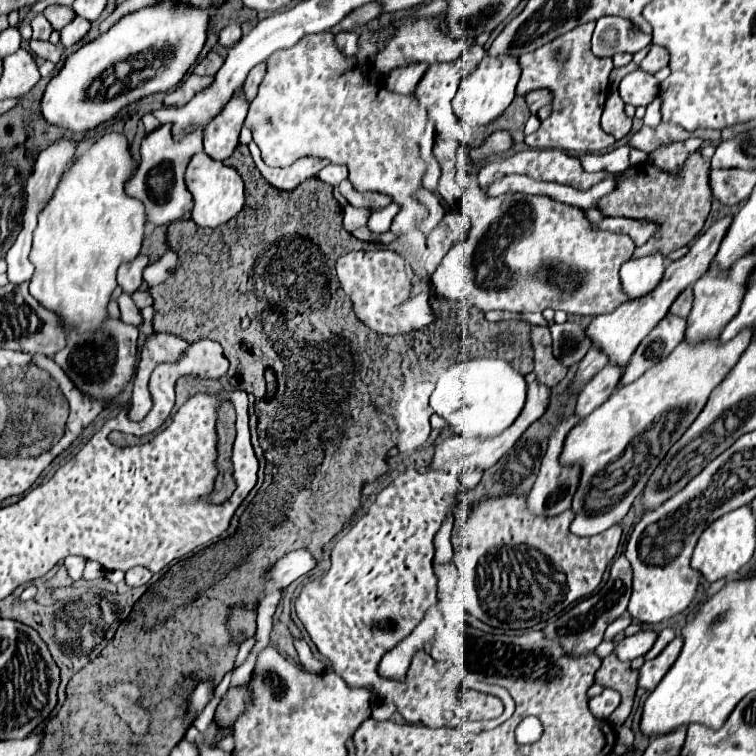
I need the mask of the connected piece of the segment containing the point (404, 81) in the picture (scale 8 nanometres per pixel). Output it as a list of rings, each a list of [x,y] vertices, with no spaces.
[[[409,65],[409,69],[395,69],[385,75],[385,89],[399,95],[413,95],[427,65]]]

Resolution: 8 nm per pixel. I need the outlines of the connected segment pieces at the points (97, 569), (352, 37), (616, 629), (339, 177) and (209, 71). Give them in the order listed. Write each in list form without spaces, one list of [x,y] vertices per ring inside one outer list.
[[[87,561],[87,565],[85,565],[85,573],[83,573],[83,577],[85,577],[87,581],[99,579],[99,577],[103,577],[103,575],[105,575],[105,569],[103,569],[97,561]]]
[[[353,31],[337,33],[337,35],[335,35],[335,47],[337,47],[337,51],[341,51],[345,57],[351,57],[351,55],[357,51],[357,33],[353,33]]]
[[[623,615],[623,617],[615,619],[615,621],[607,627],[607,631],[605,631],[605,639],[607,639],[607,641],[613,641],[613,639],[619,637],[619,635],[623,633],[623,629],[625,629],[627,625],[631,625],[631,623],[633,623],[633,619],[631,619],[629,615]]]
[[[327,165],[325,169],[321,169],[319,171],[319,175],[317,175],[323,183],[329,183],[329,185],[333,185],[333,187],[337,187],[345,177],[347,177],[347,169],[343,167],[343,165]]]
[[[211,51],[211,53],[193,69],[193,73],[195,73],[195,75],[215,75],[221,65],[223,65],[223,59],[221,59],[215,51]]]

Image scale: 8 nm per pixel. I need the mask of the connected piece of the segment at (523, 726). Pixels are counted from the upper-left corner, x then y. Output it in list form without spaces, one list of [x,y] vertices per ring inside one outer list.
[[[525,717],[515,731],[517,743],[521,743],[521,745],[535,743],[541,737],[541,733],[543,733],[543,727],[541,727],[541,721],[537,717]]]

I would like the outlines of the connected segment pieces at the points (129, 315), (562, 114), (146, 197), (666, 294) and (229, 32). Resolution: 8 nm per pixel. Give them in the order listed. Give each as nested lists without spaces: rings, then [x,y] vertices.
[[[121,293],[121,297],[117,297],[117,305],[119,305],[119,311],[121,311],[121,321],[123,323],[141,325],[141,315],[139,315],[139,309],[133,305],[131,295]]]
[[[585,23],[547,45],[519,57],[521,79],[517,95],[527,95],[533,89],[549,89],[553,95],[551,115],[541,122],[533,135],[525,137],[531,149],[563,149],[577,153],[597,153],[615,143],[612,135],[601,129],[603,105],[609,95],[609,75],[614,68],[612,59],[599,59],[591,53],[591,35],[595,23]]]
[[[167,123],[143,139],[141,163],[125,189],[127,189],[129,197],[135,197],[145,205],[149,223],[169,225],[177,219],[183,219],[183,215],[189,213],[189,209],[193,207],[193,201],[189,197],[189,191],[185,189],[183,173],[185,173],[191,157],[201,151],[203,151],[203,129],[193,129],[193,133],[187,133],[183,139],[175,141],[173,133],[171,133],[171,125]]]
[[[733,215],[729,217],[723,217],[719,221],[715,221],[687,251],[685,257],[673,261],[667,265],[665,273],[663,273],[663,279],[659,281],[659,285],[649,291],[647,295],[639,297],[639,299],[631,299],[631,301],[625,301],[621,307],[617,307],[613,313],[607,313],[607,315],[601,315],[601,317],[595,317],[589,327],[585,329],[585,333],[589,333],[589,337],[593,337],[593,343],[595,345],[601,345],[601,349],[605,349],[605,353],[609,353],[609,361],[611,363],[617,363],[617,365],[627,365],[631,355],[635,353],[635,349],[639,347],[639,343],[647,337],[647,333],[667,315],[671,303],[677,299],[677,295],[685,289],[685,287],[691,287],[707,269],[709,269],[709,263],[713,261],[713,257],[717,255],[717,249],[729,229],[733,221]]]
[[[237,23],[227,25],[227,27],[219,33],[219,45],[223,45],[223,47],[235,45],[239,39],[241,39],[241,27],[239,27]]]

